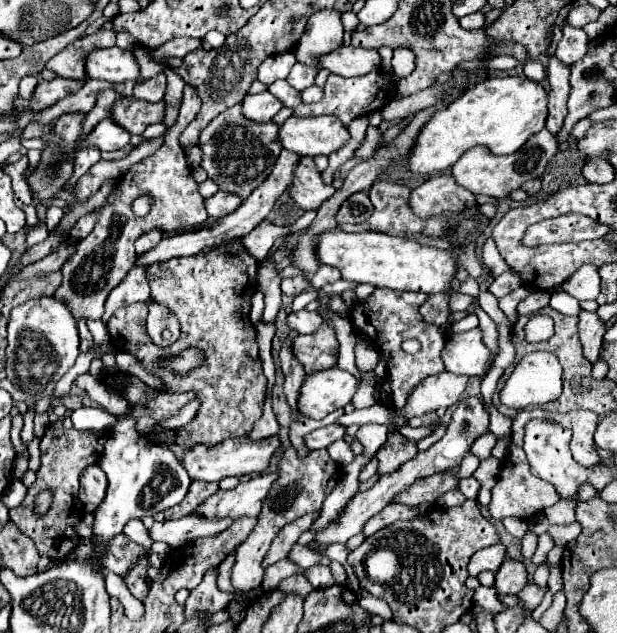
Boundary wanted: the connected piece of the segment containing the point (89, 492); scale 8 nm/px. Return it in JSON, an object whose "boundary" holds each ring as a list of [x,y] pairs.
{"boundary":[[[90,465],[82,471],[78,499],[84,505],[87,513],[94,513],[100,505],[100,501],[106,493],[106,487],[108,487],[106,475],[102,473],[102,469],[98,465]]]}

